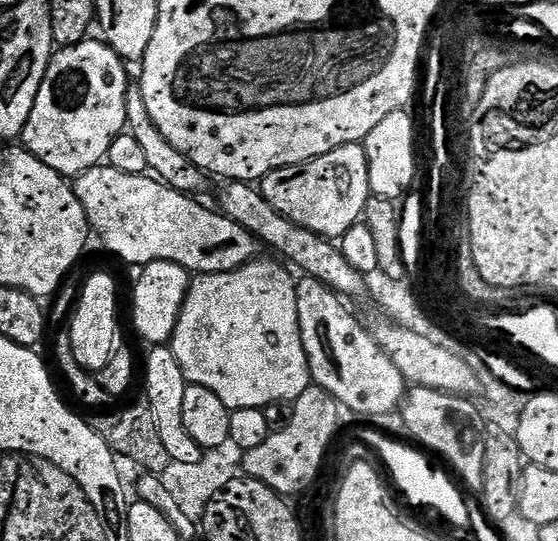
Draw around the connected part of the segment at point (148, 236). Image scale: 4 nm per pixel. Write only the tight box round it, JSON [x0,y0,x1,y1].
[74,164,257,275]

